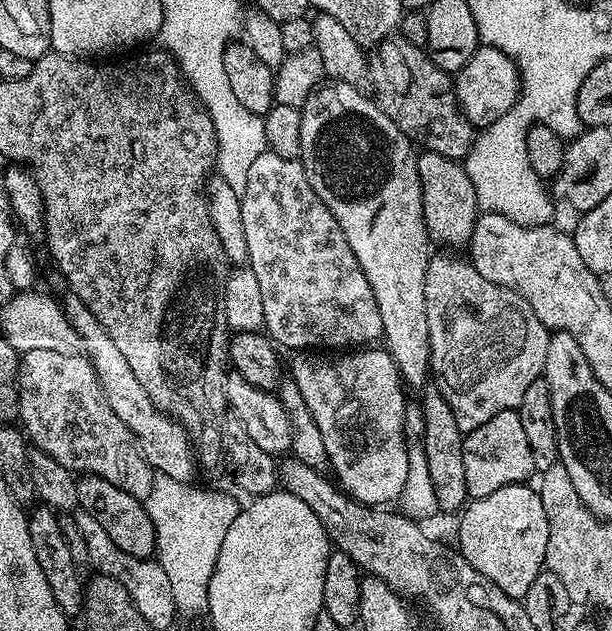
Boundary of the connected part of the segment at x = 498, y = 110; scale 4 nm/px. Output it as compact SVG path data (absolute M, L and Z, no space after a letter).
M481 44L471 54L468 62L455 74L457 106L471 123L484 130L499 118L508 114L518 102L521 94L521 72L516 62L503 50Z

